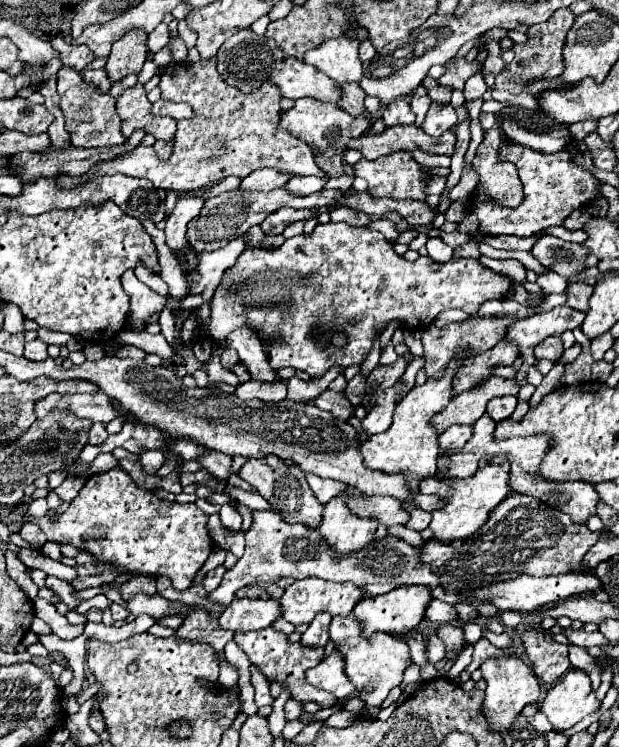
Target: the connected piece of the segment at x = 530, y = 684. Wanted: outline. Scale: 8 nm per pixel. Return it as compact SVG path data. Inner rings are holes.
M505 655L505 657L491 657L481 665L481 673L487 681L485 701L483 701L483 715L489 721L491 729L509 731L515 719L519 717L521 709L529 703L537 703L541 687L539 679L533 675L531 667L519 655Z

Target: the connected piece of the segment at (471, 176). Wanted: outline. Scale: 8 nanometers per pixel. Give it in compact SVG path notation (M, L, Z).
M465 163L463 173L461 173L461 181L457 183L457 187L449 193L451 201L467 201L473 193L473 189L477 187L477 177L475 177L475 169L471 163Z

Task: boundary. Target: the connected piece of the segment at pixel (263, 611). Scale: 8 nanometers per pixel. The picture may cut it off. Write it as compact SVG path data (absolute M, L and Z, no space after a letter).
M239 599L223 611L219 623L229 631L257 631L271 627L281 617L281 611L279 601L273 599Z

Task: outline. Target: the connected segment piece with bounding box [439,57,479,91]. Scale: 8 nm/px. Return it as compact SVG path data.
M461 57L461 59L451 59L451 61L447 63L447 71L439 77L439 85L447 85L447 87L453 87L453 89L463 91L465 81L467 81L471 75L475 75L477 69L479 69L479 63L477 63L477 61L469 63L465 57Z

